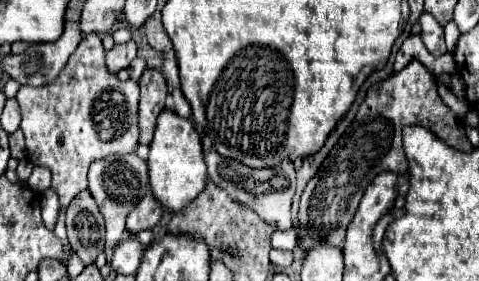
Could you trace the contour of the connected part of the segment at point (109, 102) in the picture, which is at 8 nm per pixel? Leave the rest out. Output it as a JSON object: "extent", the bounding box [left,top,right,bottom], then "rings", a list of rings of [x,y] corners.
{"extent":[18,34,138,206],"rings":[[[98,34],[86,36],[76,52],[66,62],[58,78],[44,86],[20,86],[18,104],[22,110],[20,130],[26,136],[26,154],[32,164],[48,166],[52,172],[52,188],[58,192],[60,204],[68,206],[82,190],[88,188],[88,166],[110,154],[128,154],[138,148],[138,84],[134,80],[122,82],[104,66],[104,48]]]}

